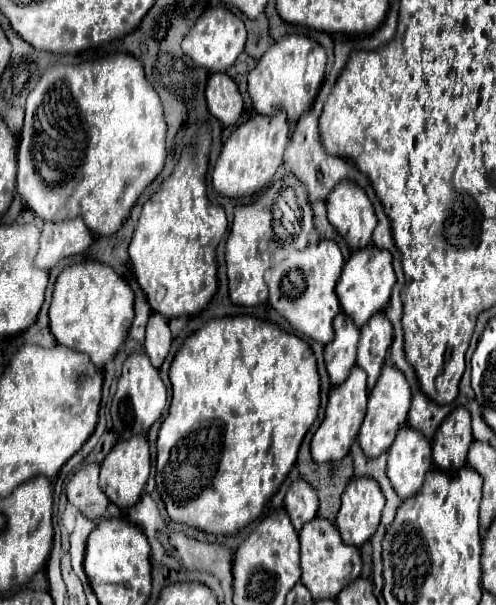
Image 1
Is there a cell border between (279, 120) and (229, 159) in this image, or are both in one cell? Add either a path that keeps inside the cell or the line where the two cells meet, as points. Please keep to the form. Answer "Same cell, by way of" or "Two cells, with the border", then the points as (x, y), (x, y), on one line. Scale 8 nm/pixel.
Same cell, by way of (259, 153)

